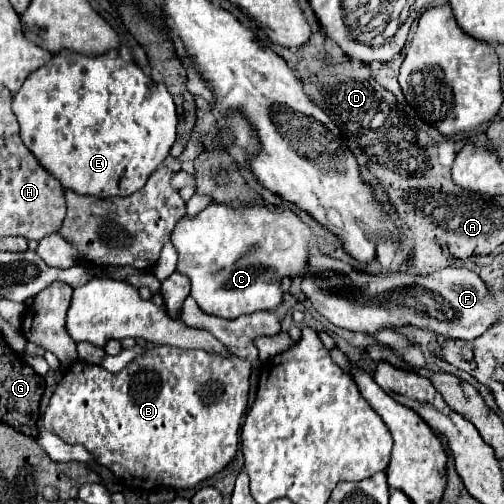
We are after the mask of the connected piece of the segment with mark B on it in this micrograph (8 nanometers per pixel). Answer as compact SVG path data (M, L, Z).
M155 345L153 349L147 349L147 351L139 353L117 375L109 373L107 369L103 369L99 365L89 365L89 363L83 363L83 361L73 363L69 367L69 371L65 373L65 377L61 379L61 383L57 385L57 389L55 389L51 401L49 401L49 407L43 415L43 427L49 429L51 433L59 435L69 445L81 443L89 453L93 453L93 457L99 465L111 469L117 477L131 479L131 483L141 487L141 489L153 489L153 487L189 489L189 487L195 487L201 481L213 477L215 473L219 473L221 469L225 469L233 461L237 445L239 445L241 423L243 423L243 417L245 417L245 411L247 411L247 401L249 401L249 363L247 361L241 361L235 355L231 355L231 357L211 355L211 353L201 351L201 349L179 349L179 347L171 347L171 345Z

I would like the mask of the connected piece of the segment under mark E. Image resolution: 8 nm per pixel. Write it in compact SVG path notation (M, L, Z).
M117 51L103 55L53 53L51 59L29 73L23 87L13 95L13 113L21 125L21 139L37 161L61 181L63 189L79 195L115 197L139 191L147 177L163 163L175 143L177 111L165 85L151 81L137 63L127 63Z

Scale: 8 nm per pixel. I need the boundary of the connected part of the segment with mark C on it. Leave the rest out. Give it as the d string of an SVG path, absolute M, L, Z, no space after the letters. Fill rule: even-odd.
M211 203L197 217L183 217L171 233L173 245L179 251L177 273L191 281L191 297L197 301L199 309L223 319L237 319L253 311L273 311L283 301L281 279L291 275L305 275L307 259L311 249L327 245L325 237L315 235L299 215L285 207L269 209L265 205L235 207L233 203Z

